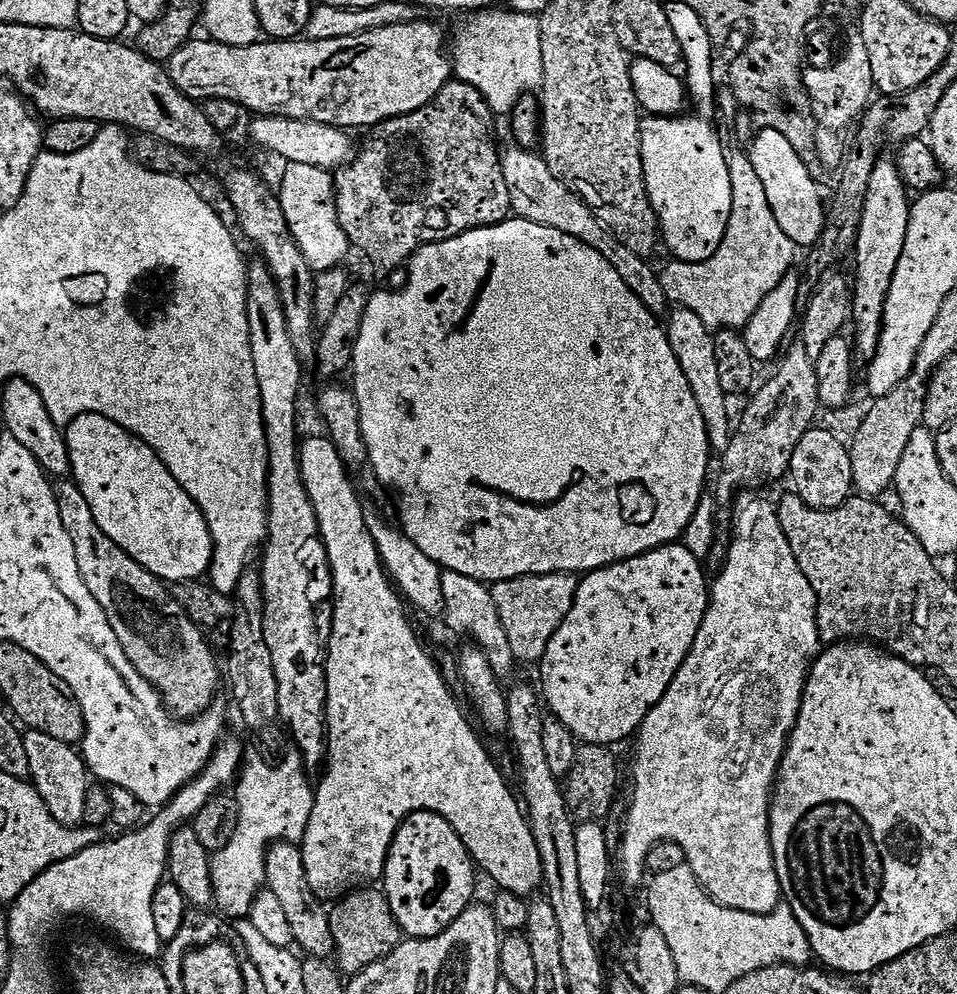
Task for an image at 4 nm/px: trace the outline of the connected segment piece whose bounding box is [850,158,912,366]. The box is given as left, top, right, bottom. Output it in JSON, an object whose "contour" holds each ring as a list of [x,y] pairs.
{"contour":[[[882,158],[874,166],[874,174],[870,174],[870,190],[866,194],[866,210],[863,211],[862,226],[858,232],[858,242],[856,243],[856,250],[854,253],[854,261],[856,260],[856,280],[854,276],[854,287],[852,288],[852,315],[850,317],[851,323],[856,324],[856,336],[854,335],[854,355],[856,357],[856,363],[860,366],[867,366],[871,364],[874,354],[878,350],[878,342],[880,341],[880,335],[884,329],[884,307],[886,306],[886,298],[888,297],[888,291],[890,290],[890,282],[894,278],[894,270],[898,269],[898,258],[902,258],[902,246],[906,246],[906,234],[908,233],[908,227],[910,226],[910,214],[912,213],[912,204],[910,203],[909,189],[904,186],[904,179],[900,176],[900,171],[896,168],[895,163],[891,159]]]}

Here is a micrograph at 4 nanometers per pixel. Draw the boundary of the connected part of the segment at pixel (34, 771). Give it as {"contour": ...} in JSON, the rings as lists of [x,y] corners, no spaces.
{"contour":[[[31,730],[24,732],[24,745],[30,783],[42,802],[46,802],[46,810],[50,810],[58,822],[69,826],[83,825],[86,794],[90,787],[90,773],[83,755],[71,744],[58,742],[58,738],[50,738],[50,734]]]}

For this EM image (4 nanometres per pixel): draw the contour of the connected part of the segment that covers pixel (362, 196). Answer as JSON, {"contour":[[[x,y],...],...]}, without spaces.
{"contour":[[[453,78],[446,86],[442,86],[442,90],[438,90],[438,94],[433,100],[426,102],[426,106],[422,106],[405,116],[395,116],[384,120],[371,129],[367,133],[368,141],[361,148],[359,145],[355,155],[335,173],[338,222],[346,234],[349,245],[355,251],[357,248],[382,275],[388,276],[391,272],[398,271],[399,268],[401,271],[412,259],[412,255],[419,248],[425,248],[428,244],[436,244],[439,240],[449,240],[475,228],[489,228],[509,219],[512,212],[510,190],[506,187],[506,174],[502,170],[502,162],[500,161],[501,149],[496,149],[496,140],[492,137],[492,120],[494,120],[494,113],[490,110],[486,98],[482,98],[482,94],[478,94],[478,90],[474,90],[474,86]]]}

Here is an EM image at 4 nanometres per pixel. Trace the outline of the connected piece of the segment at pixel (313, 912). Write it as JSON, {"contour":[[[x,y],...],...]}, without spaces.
{"contour":[[[296,842],[273,844],[268,849],[268,857],[266,858],[266,876],[267,891],[277,896],[278,903],[282,905],[282,911],[286,913],[286,918],[290,921],[295,947],[308,956],[331,957],[336,948],[330,912],[312,893],[310,882],[306,882],[306,866],[302,862],[300,844]]]}

